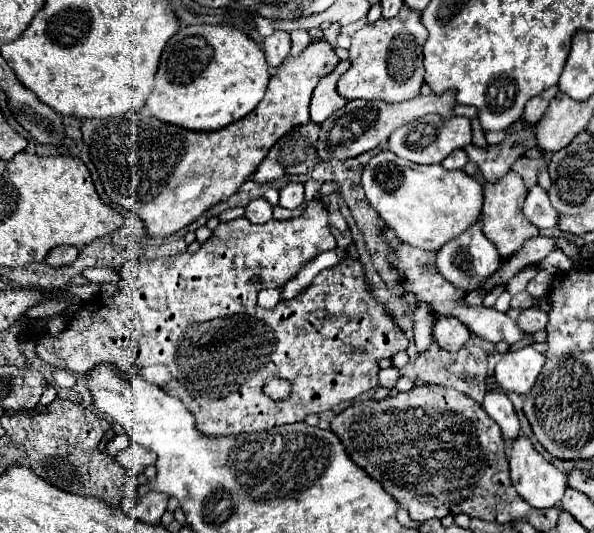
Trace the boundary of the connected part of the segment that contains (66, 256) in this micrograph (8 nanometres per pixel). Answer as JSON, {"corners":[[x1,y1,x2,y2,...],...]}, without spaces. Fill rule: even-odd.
{"corners":[[58,246,46,256,44,262,52,268,62,268,62,266,70,266,76,258,78,258,78,250,74,246]]}

